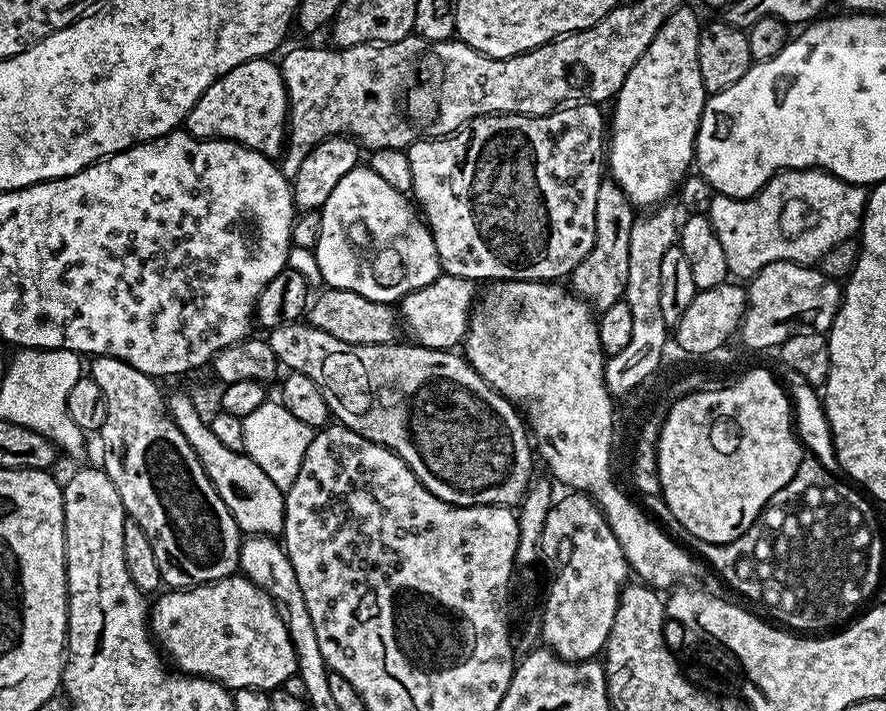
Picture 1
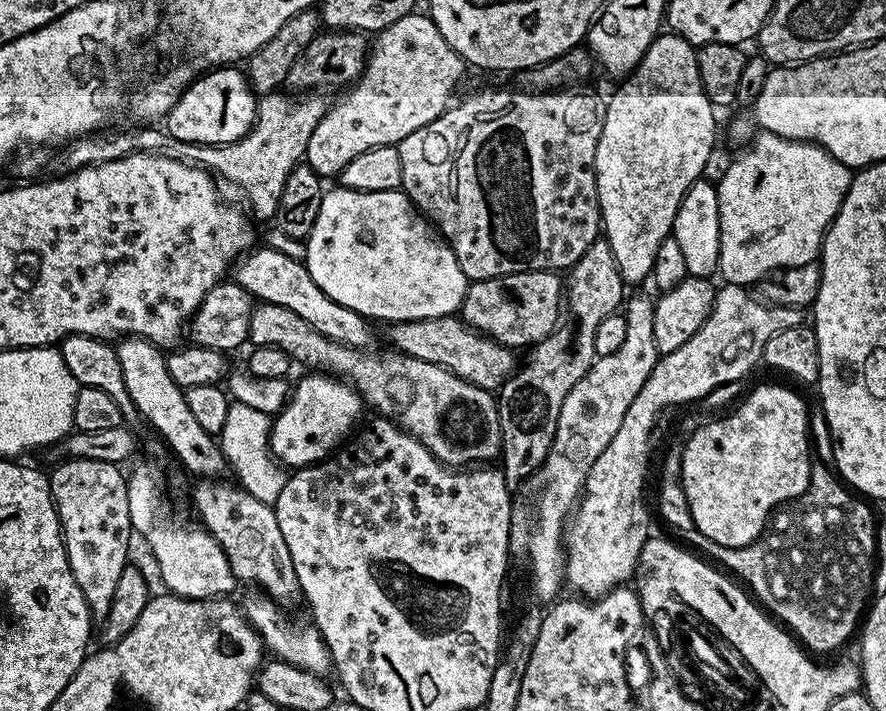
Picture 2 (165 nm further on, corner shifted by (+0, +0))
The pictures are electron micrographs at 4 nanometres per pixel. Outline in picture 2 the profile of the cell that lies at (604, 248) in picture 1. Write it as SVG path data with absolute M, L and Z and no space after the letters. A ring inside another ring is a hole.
M603 238L595 242L578 258L566 276L566 303L562 308L559 324L549 336L534 344L527 355L529 361L517 369L516 373L506 379L498 390L497 408L499 410L499 429L501 440L500 468L504 473L504 481L510 490L519 489L530 474L540 468L542 462L552 451L554 434L557 432L558 414L561 413L562 402L566 395L589 372L593 362L598 358L594 350L594 330L610 314L620 312L626 300L626 285L618 270L618 262L614 262L614 254L608 241Z

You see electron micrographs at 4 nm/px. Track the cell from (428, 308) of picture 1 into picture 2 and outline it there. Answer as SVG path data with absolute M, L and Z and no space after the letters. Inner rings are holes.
M555 271L515 272L469 283L462 319L476 331L513 350L527 349L546 338L562 315L562 280Z

